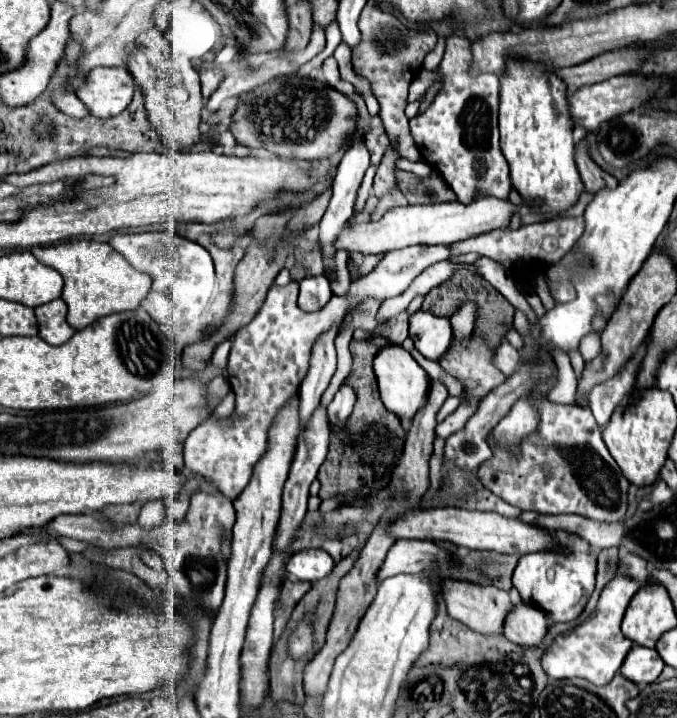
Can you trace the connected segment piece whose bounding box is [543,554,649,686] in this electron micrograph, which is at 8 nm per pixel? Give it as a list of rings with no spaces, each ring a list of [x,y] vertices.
[[[621,554],[619,558],[619,572],[615,580],[611,580],[599,598],[595,614],[575,626],[571,632],[557,636],[553,646],[543,656],[543,670],[549,674],[549,678],[585,678],[597,686],[603,686],[611,682],[615,672],[621,668],[627,652],[631,650],[633,642],[621,634],[621,618],[625,614],[625,608],[633,594],[641,588],[641,582],[649,576],[647,562],[643,558],[637,558],[635,554]]]

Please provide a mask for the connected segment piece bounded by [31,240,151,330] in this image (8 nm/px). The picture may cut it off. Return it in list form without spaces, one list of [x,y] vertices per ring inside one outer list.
[[[75,240],[59,246],[37,246],[31,252],[39,262],[55,268],[63,276],[65,288],[61,298],[69,308],[67,322],[75,330],[83,330],[97,318],[139,308],[139,304],[151,290],[151,278],[145,272],[133,270],[133,266],[129,266],[129,262],[125,262],[121,254],[117,254],[109,244],[103,242]]]

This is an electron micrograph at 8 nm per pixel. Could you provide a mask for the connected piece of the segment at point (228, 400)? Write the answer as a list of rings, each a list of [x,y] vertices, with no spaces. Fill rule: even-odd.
[[[231,389],[224,400],[216,407],[216,417],[225,418],[232,414],[235,405],[235,395]]]

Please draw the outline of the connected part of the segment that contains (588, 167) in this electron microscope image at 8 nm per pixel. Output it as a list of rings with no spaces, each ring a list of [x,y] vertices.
[[[583,140],[577,142],[575,146],[575,162],[577,162],[577,168],[579,168],[579,174],[581,174],[581,180],[585,184],[585,190],[589,194],[597,194],[601,188],[607,186],[610,189],[614,189],[618,185],[618,180],[609,173],[601,170],[587,154],[587,146],[583,144]]]

